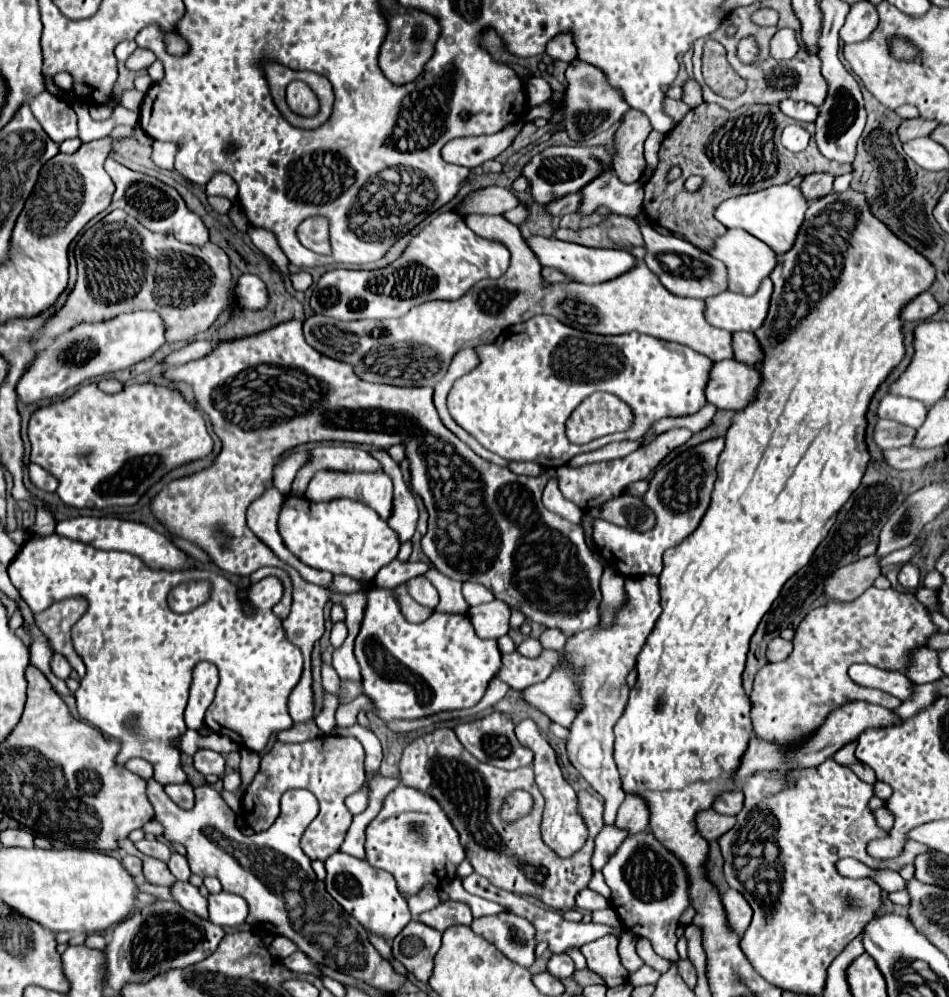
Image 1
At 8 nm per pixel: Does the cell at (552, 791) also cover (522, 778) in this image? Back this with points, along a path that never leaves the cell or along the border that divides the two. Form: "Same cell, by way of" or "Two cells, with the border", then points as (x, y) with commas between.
Two cells, with the border (532, 766), (536, 784), (545, 800), (541, 821), (541, 835), (542, 840), (549, 846)

